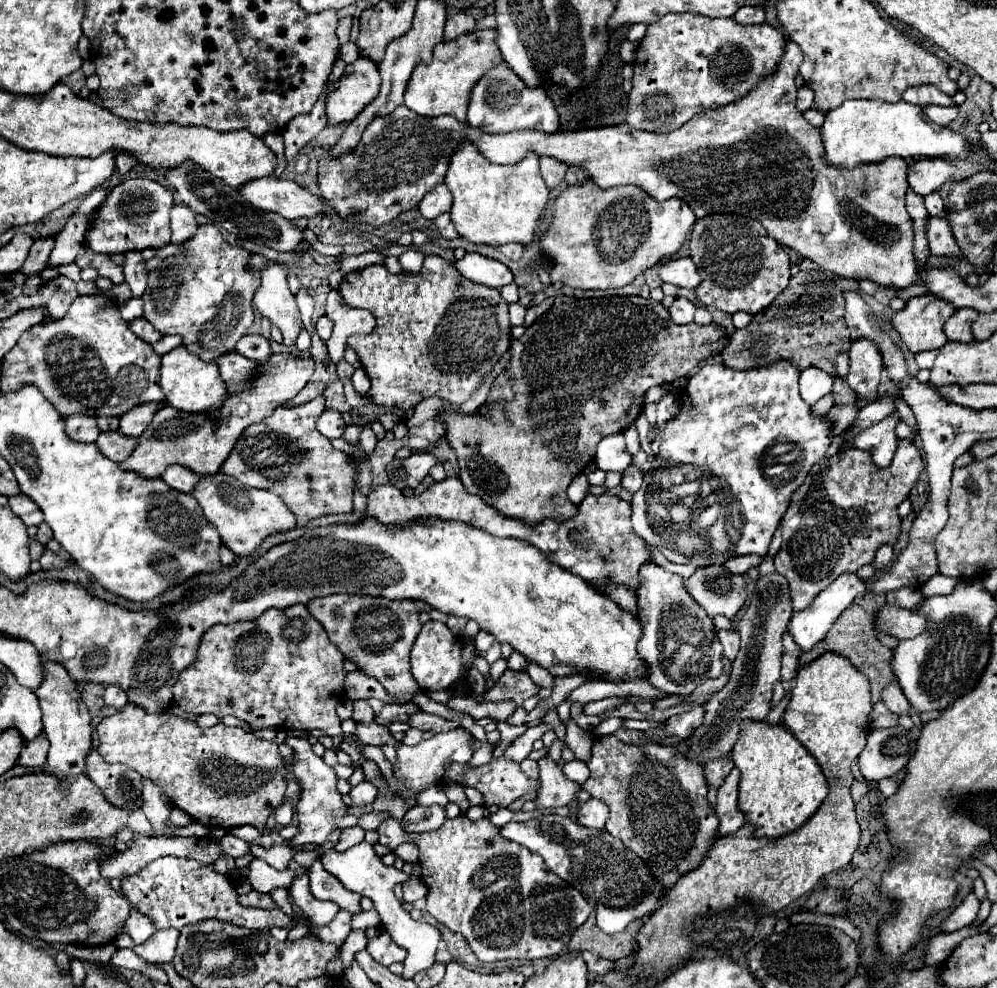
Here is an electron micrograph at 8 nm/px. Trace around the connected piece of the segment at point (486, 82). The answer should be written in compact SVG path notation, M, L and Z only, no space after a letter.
M499 63L473 85L467 107L467 123L485 133L509 133L517 129L555 133L559 129L559 113L541 87L527 87L505 63Z

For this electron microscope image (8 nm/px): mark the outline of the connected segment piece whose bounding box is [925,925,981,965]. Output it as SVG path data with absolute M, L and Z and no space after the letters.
M967 925L967 927L959 929L959 931L941 933L941 935L933 937L931 943L929 943L927 949L925 949L925 965L939 965L939 963L943 963L943 961L951 955L951 951L953 951L963 939L967 939L967 937L971 937L971 935L979 935L979 933L981 933L981 931L979 931L979 925Z

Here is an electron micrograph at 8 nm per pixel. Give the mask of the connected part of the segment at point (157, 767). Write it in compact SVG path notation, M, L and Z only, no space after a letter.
M127 703L115 715L105 717L97 725L101 745L99 753L107 763L125 763L145 779L157 783L171 805L189 813L197 823L213 829L233 829L239 825L255 825L257 829L265 829L265 821L273 809L277 809L285 795L285 765L283 757L277 751L277 743L257 739L251 731L243 727L225 727L215 725L209 729L201 729L193 719L179 717L173 713L147 713L145 709Z

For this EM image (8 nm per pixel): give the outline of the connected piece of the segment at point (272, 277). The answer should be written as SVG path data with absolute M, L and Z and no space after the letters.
M269 263L261 271L261 287L253 299L263 317L277 325L283 333L283 345L295 345L299 331L303 329L301 313L295 297L287 285L287 271L279 263Z

